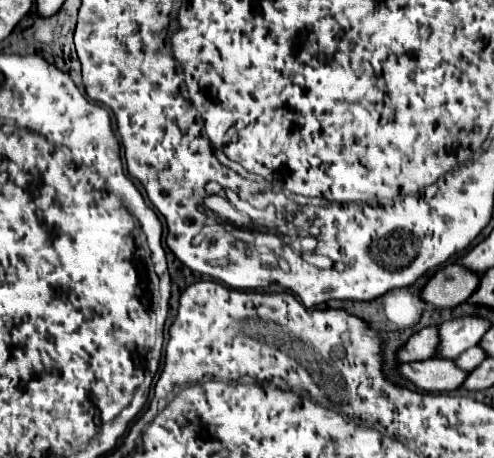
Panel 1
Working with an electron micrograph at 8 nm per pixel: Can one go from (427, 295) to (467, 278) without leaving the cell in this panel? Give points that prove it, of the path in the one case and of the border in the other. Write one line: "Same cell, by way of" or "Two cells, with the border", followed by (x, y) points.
Same cell, by way of (447, 290)

